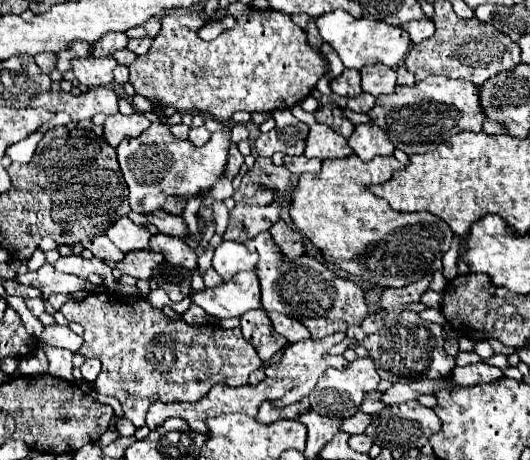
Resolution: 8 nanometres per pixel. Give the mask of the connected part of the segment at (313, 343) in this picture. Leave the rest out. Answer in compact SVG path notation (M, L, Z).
M333 333L323 339L307 339L307 341L299 341L299 343L289 345L285 349L279 365L289 367L289 375L297 379L297 385L291 391L287 391L279 401L273 401L273 405L285 407L285 405L297 403L303 397L307 397L315 389L319 377L329 367L347 369L349 361L343 355L329 353L331 345L339 343L343 337L345 335L341 335L341 333Z

